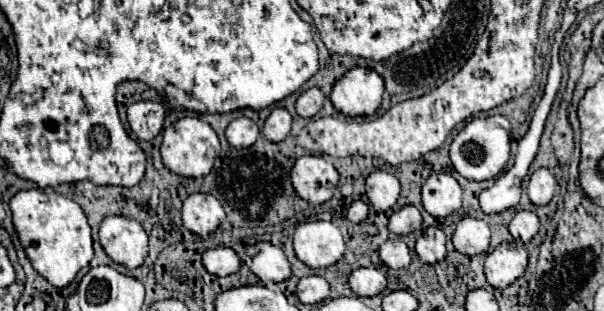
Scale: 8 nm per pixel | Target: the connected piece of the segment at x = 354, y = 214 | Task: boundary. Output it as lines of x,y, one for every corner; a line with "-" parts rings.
354,200
350,204
350,208
346,210
346,218
350,222
362,222
362,220
366,220
366,216
368,216
368,206
362,200

